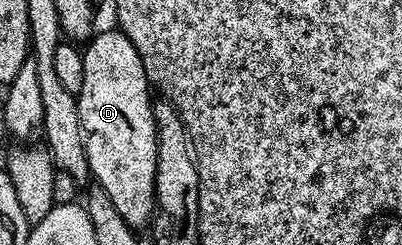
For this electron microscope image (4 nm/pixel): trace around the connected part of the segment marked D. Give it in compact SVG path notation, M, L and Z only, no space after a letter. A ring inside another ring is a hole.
M119 28L113 30L105 30L94 33L93 37L88 39L87 45L83 50L83 88L77 96L77 107L79 108L79 124L83 132L83 144L87 152L87 164L89 165L89 173L92 181L96 185L103 188L103 192L107 192L107 196L111 196L111 204L115 204L115 209L119 211L119 216L123 216L123 220L127 220L127 224L134 228L140 226L148 227L150 225L154 209L157 205L155 200L155 168L157 167L157 125L155 124L155 116L153 115L154 95L149 95L151 91L151 83L147 72L143 68L143 60L139 56L139 52L135 52L135 44L131 44L131 40Z

